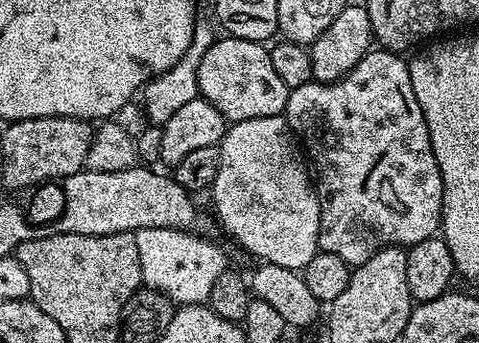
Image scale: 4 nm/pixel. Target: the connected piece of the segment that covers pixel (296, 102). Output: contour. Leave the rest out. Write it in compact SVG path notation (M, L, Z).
M378 47L366 53L364 59L360 59L360 63L356 63L356 67L352 67L352 71L348 71L346 77L342 77L339 81L327 83L312 79L300 87L291 89L288 95L288 103L284 114L286 122L290 124L291 133L300 142L313 172L316 174L316 188L320 199L319 250L338 255L350 267L363 265L369 257L376 255L376 251L380 251L389 245L409 247L435 236L439 232L442 223L442 180L440 179L440 169L436 167L436 161L432 155L432 145L428 139L428 129L424 123L424 111L420 111L420 103L416 103L416 91L412 91L409 64L405 60L401 61L402 59L399 54L391 53L389 49Z

